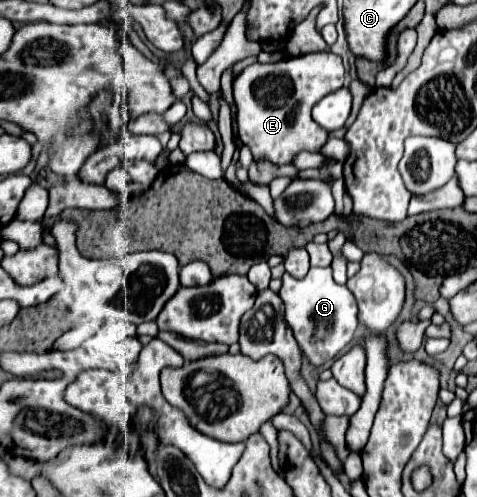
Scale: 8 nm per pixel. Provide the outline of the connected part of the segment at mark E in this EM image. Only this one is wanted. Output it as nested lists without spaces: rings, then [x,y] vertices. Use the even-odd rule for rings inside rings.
[[[329,51],[323,53],[309,53],[303,57],[287,57],[277,63],[253,63],[245,67],[235,79],[233,79],[233,95],[237,109],[237,121],[239,121],[239,139],[249,145],[253,157],[265,157],[275,165],[289,165],[291,159],[299,151],[319,151],[319,147],[327,141],[327,131],[321,129],[313,117],[311,109],[313,105],[325,97],[327,93],[333,93],[343,87],[343,63],[339,55],[333,55]]]

